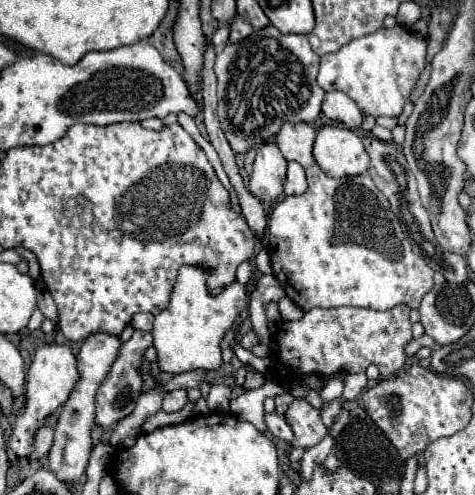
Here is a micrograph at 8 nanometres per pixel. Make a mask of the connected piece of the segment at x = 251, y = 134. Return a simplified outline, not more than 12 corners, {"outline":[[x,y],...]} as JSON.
{"outline":[[268,25],[216,57],[218,117],[246,153],[322,111],[320,57]]}

